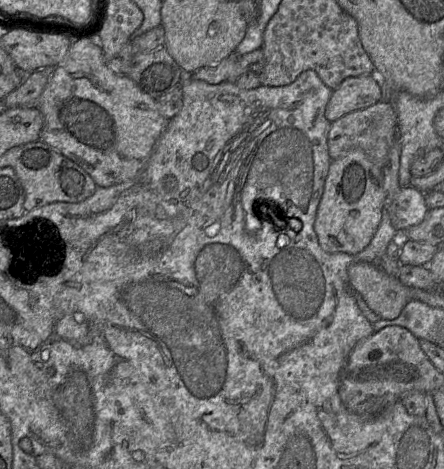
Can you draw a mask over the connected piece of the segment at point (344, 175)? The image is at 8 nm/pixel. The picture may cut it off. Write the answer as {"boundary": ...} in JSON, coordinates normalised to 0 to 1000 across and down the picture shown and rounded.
{"boundary":[[[795,318],[750,341],[707,475],[725,531],[788,544],[820,533],[856,480],[867,424],[863,362],[849,358],[813,318]]]}

